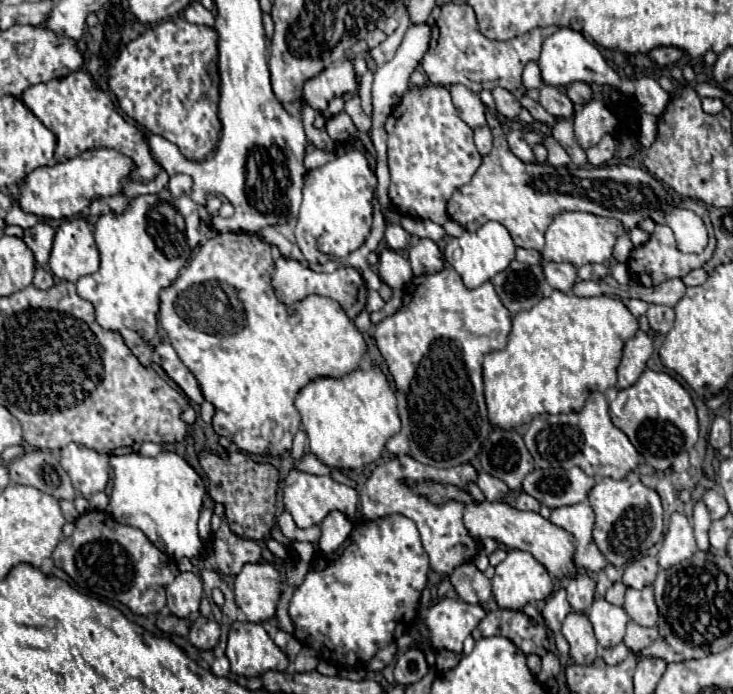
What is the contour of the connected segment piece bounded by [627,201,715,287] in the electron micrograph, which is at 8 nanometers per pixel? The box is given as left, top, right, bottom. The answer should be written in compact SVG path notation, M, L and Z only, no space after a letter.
M679 201L677 205L691 209L693 213L697 213L697 215L703 219L703 223L707 225L707 231L709 231L709 245L707 245L707 249L705 249L701 255L687 255L687 253L681 253L681 251L675 247L675 237L673 231L669 229L669 225L665 225L665 223L655 223L655 229L653 229L649 241L643 243L641 247L633 249L631 255L629 255L629 259L627 259L627 267L629 267L631 279L637 281L637 283L641 283L643 287L655 287L655 285L659 285L659 283L663 283L663 281L667 281L667 279L685 277L691 269L701 267L701 265L703 265L705 261L709 261L709 257L713 255L715 237L713 237L713 227L711 227L707 209L705 209L701 203L697 203L697 201Z

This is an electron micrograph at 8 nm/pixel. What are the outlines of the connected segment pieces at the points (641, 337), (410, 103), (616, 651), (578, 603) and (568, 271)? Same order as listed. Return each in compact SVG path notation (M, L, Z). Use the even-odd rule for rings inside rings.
M637 331L635 337L625 341L623 359L621 359L621 365L617 371L619 373L617 389L625 389L639 379L639 375L643 373L645 363L651 357L651 353L653 353L653 343L645 331Z
M441 85L411 87L391 115L397 115L397 119L391 119L391 131L387 131L389 169L391 169L391 187L389 187L391 203L403 215L409 215L415 219L431 219L443 225L447 221L445 207L451 193L457 187L469 183L481 165L481 155L473 143L473 129L457 115L457 109L451 103L449 89Z
M619 643L619 645L615 645L615 647L609 647L609 649L603 649L603 651L601 651L601 657L605 659L607 665L617 665L617 663L621 663L627 655L629 655L629 649L627 649L623 643Z
M577 573L575 577L569 579L567 583L567 599L573 607L573 611L587 611L589 605L593 603L595 595L595 579L587 573Z
M545 261L543 263L545 279L547 283L563 293L569 293L575 279L577 279L577 269L571 263L555 263L555 261Z

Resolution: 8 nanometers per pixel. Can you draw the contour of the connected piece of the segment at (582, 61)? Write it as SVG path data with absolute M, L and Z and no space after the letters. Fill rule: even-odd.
M561 27L557 33L553 33L551 37L545 39L543 43L543 51L541 51L541 57L539 57L539 67L541 67L541 73L543 73L543 81L547 85L553 85L553 87L567 87L569 83L573 81L583 81L583 83L599 83L599 85L609 85L609 87L615 87L619 89L625 97L633 97L633 103L639 107L639 93L649 93L649 97L645 95L643 97L643 105L649 103L651 109L661 109L665 107L665 101L669 99L669 93L667 97L663 97L663 89L659 87L659 83L653 83L653 79L621 79L603 59L603 55L597 51L597 47L587 41L583 37L583 33L579 31L573 31L569 27Z

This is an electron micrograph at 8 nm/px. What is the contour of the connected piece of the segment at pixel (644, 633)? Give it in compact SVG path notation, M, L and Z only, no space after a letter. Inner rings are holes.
M629 623L623 643L625 643L631 651L641 651L641 649L647 647L653 639L657 639L657 635L659 635L659 633L657 633L655 627L647 629L647 627L641 627L641 625L637 625L637 623Z

